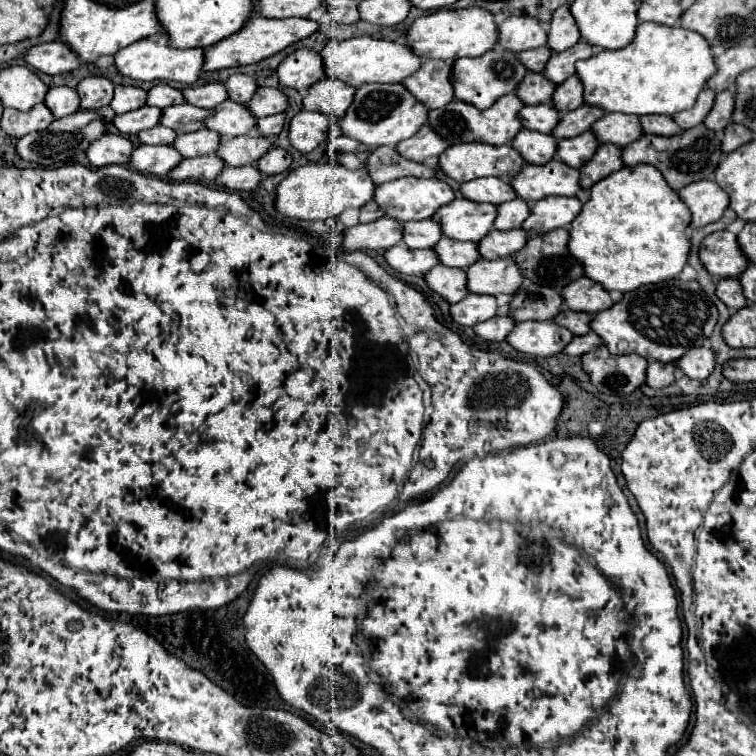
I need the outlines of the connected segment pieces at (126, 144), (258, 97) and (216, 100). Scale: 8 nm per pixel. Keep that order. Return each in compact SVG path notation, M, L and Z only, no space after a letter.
M109 133L95 141L91 149L87 149L87 157L95 167L107 167L107 165L127 165L131 161L133 143L123 137Z
M261 87L257 89L255 97L247 103L247 107L255 117L267 117L275 113L285 113L289 107L289 99L281 89Z
M207 83L207 85L199 85L199 87L189 87L183 89L187 103L203 107L203 109L213 109L215 105L221 105L223 101L229 99L227 87L223 83Z

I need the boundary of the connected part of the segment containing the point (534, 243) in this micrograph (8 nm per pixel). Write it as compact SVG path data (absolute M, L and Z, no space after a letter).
M555 229L551 233L537 235L537 237L529 239L527 245L519 253L515 253L515 261L523 269L523 275L527 279L531 279L537 285L551 285L551 289L557 289L561 293L563 287L567 287L571 281L585 275L583 265L569 253L567 243L569 243L567 229Z

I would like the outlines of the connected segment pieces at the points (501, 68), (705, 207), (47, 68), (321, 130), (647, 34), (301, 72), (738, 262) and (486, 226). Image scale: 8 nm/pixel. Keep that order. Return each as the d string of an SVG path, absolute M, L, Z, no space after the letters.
M497 45L495 49L479 55L479 57L457 59L455 65L453 65L453 91L455 91L455 99L471 103L477 109L487 109L499 97L503 97L507 93L513 93L527 73L529 73L529 69L519 61L517 53L511 53L511 51L503 49L501 45Z
M695 181L679 191L679 197L689 207L693 219L691 227L705 227L723 217L723 211L729 207L729 197L719 189L715 181Z
M53 41L53 43L39 43L29 47L23 53L23 61L33 67L35 71L41 71L47 75L57 75L57 73L67 73L77 69L79 57L75 57L75 53L71 53L71 49L67 49L63 43Z
M301 111L291 119L289 141L297 151L309 153L315 147L319 147L325 141L325 137L331 137L333 131L335 131L335 137L341 135L335 117L331 117L327 113L323 115L319 111L317 113Z
M639 23L631 45L619 51L599 51L589 59L577 61L575 67L589 105L635 115L675 115L691 109L701 89L717 71L711 45L699 33L659 23Z
M297 49L291 55L287 55L281 65L277 67L279 83L285 87L297 89L303 97L307 95L309 87L325 77L325 65L321 53L313 49Z
M717 231L703 239L699 257L713 277L739 277L747 269L749 261L743 255L737 235L729 231Z
M455 199L443 205L435 213L433 221L441 225L441 231L457 241L481 241L491 229L497 217L497 207L491 203L477 203L469 199Z

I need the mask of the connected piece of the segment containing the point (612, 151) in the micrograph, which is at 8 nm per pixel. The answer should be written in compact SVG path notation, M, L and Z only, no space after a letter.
M603 143L599 147L599 153L595 153L595 157L587 165L583 165L583 169L581 169L583 187L589 189L591 185L609 177L613 171L617 171L621 167L623 167L621 147L613 145L613 143Z

